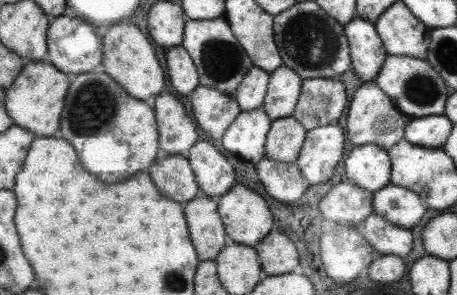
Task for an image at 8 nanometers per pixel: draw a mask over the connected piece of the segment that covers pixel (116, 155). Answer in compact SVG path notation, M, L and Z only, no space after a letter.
M86 72L80 74L72 80L68 92L64 97L64 110L60 114L60 136L70 142L76 150L78 162L88 170L90 174L102 178L104 172L110 178L110 184L122 182L130 178L134 172L148 172L152 163L160 157L157 141L157 127L155 114L144 101L130 98L124 89L106 74L96 74L96 72Z

